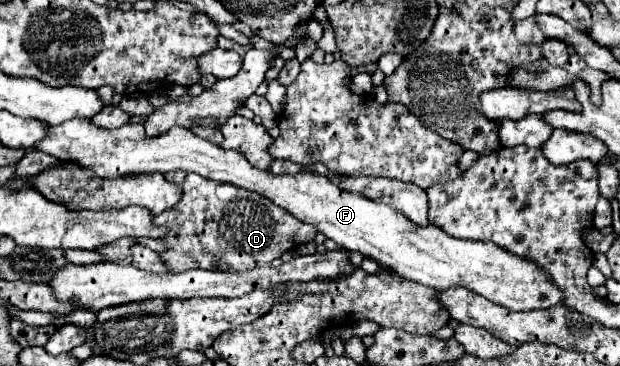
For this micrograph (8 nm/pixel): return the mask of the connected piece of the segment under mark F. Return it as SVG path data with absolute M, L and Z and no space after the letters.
M70 120L60 126L50 126L48 136L36 144L38 150L56 156L64 162L76 162L90 168L100 178L118 178L124 174L144 172L196 172L216 182L228 182L244 190L254 190L270 198L276 206L284 208L298 220L314 224L318 232L334 240L340 248L350 252L362 252L382 266L392 268L406 280L414 280L422 286L436 290L464 286L480 296L486 296L494 304L510 310L538 310L562 304L562 292L550 282L542 268L532 260L514 256L504 248L480 240L458 240L446 236L434 224L416 226L400 212L394 212L382 202L364 198L362 194L344 192L332 184L326 176L316 172L302 172L294 176L276 176L268 170L254 168L240 152L224 150L208 140L198 138L194 132L174 126L162 136L146 136L142 124L128 122L116 130L102 130L90 120Z

